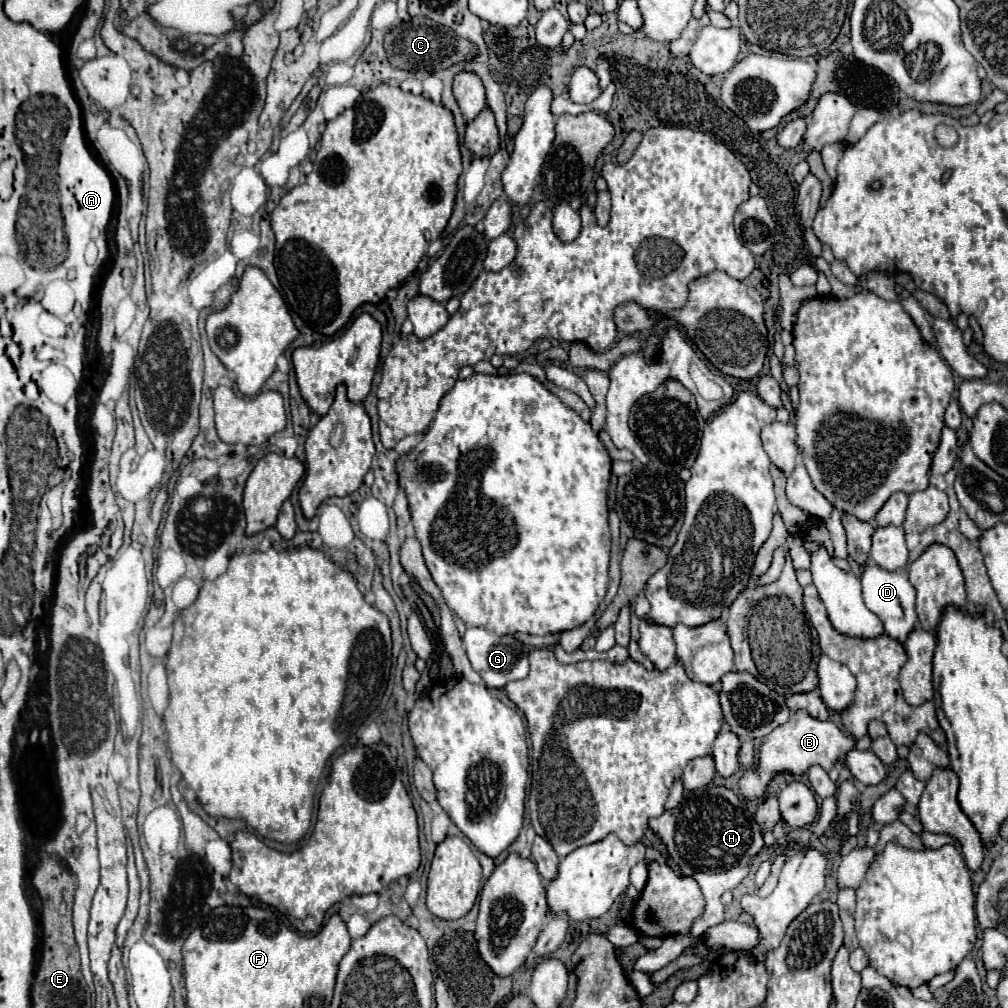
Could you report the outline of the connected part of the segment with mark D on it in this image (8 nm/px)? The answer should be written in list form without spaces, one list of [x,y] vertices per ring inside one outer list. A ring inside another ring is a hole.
[[[868,562],[860,580],[862,580],[862,596],[866,602],[866,608],[872,610],[882,620],[884,632],[888,636],[892,636],[898,642],[904,642],[916,624],[916,610],[914,610],[916,590],[912,588],[912,584],[908,580],[908,572],[906,570],[888,572],[888,570],[880,568],[878,564]]]

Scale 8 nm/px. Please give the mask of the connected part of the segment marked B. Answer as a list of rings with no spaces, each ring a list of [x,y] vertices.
[[[804,710],[790,712],[790,720],[774,728],[762,740],[758,760],[756,760],[756,772],[752,768],[746,770],[738,782],[738,790],[746,800],[760,800],[766,796],[766,788],[774,776],[784,774],[784,772],[802,776],[814,764],[822,766],[824,770],[830,770],[838,762],[838,758],[844,752],[852,750],[854,746],[856,746],[856,740],[852,736],[844,736],[844,732],[832,720],[826,720],[826,722],[816,720],[808,716],[808,712]]]

